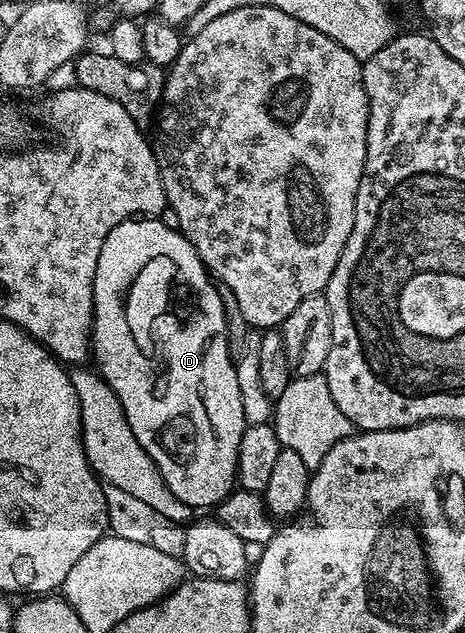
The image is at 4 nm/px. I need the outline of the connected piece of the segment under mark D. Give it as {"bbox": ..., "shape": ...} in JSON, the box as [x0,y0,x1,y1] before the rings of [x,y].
{"bbox":[91,216,247,508],"shape":[[[136,216],[117,224],[103,241],[101,256],[97,260],[97,272],[93,280],[93,320],[91,321],[91,354],[97,367],[99,377],[113,388],[117,400],[121,400],[121,408],[125,412],[125,420],[129,420],[129,428],[133,428],[133,436],[137,436],[137,444],[149,452],[153,464],[157,464],[157,472],[161,472],[161,480],[181,500],[181,504],[189,504],[193,508],[208,506],[214,508],[221,500],[230,496],[236,489],[237,456],[241,448],[241,436],[247,427],[245,420],[245,404],[241,396],[241,386],[237,384],[235,371],[236,359],[231,358],[231,342],[227,339],[227,310],[223,307],[224,295],[220,287],[213,281],[207,265],[197,256],[193,244],[185,235],[180,234],[174,226],[167,226],[155,216]]]}

